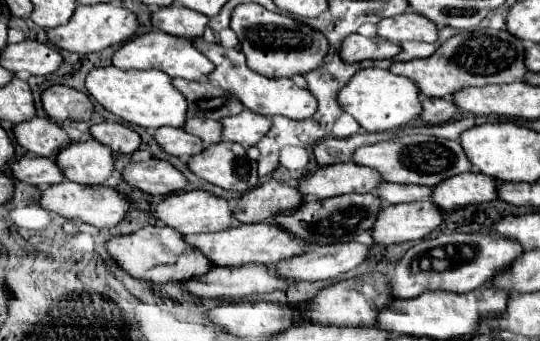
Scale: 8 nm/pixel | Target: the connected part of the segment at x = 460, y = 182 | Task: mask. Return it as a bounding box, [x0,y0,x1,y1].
[431,173,497,211]

